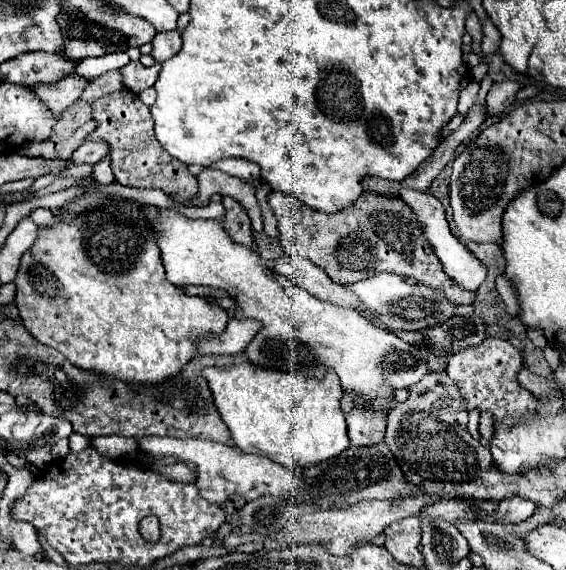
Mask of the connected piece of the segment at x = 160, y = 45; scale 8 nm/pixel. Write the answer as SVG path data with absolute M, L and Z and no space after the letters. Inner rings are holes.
M170 30L170 32L158 32L152 40L154 44L154 50L152 50L152 56L156 62L164 62L168 60L170 56L178 54L178 50L182 48L182 36L178 30Z

